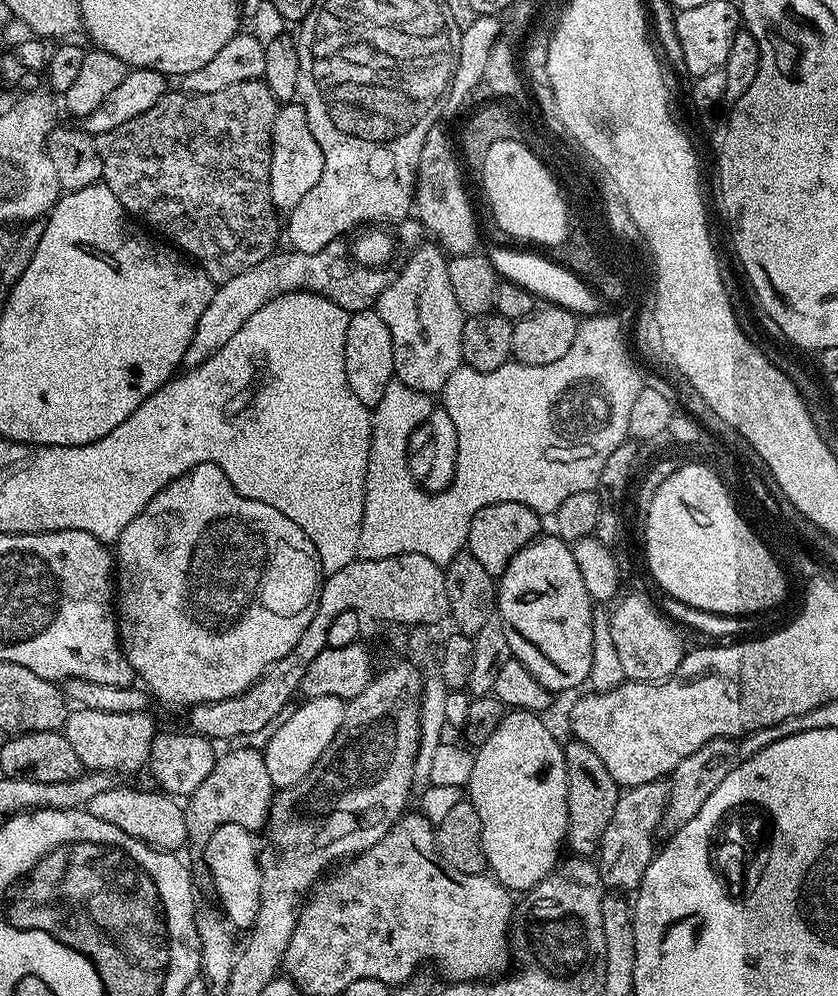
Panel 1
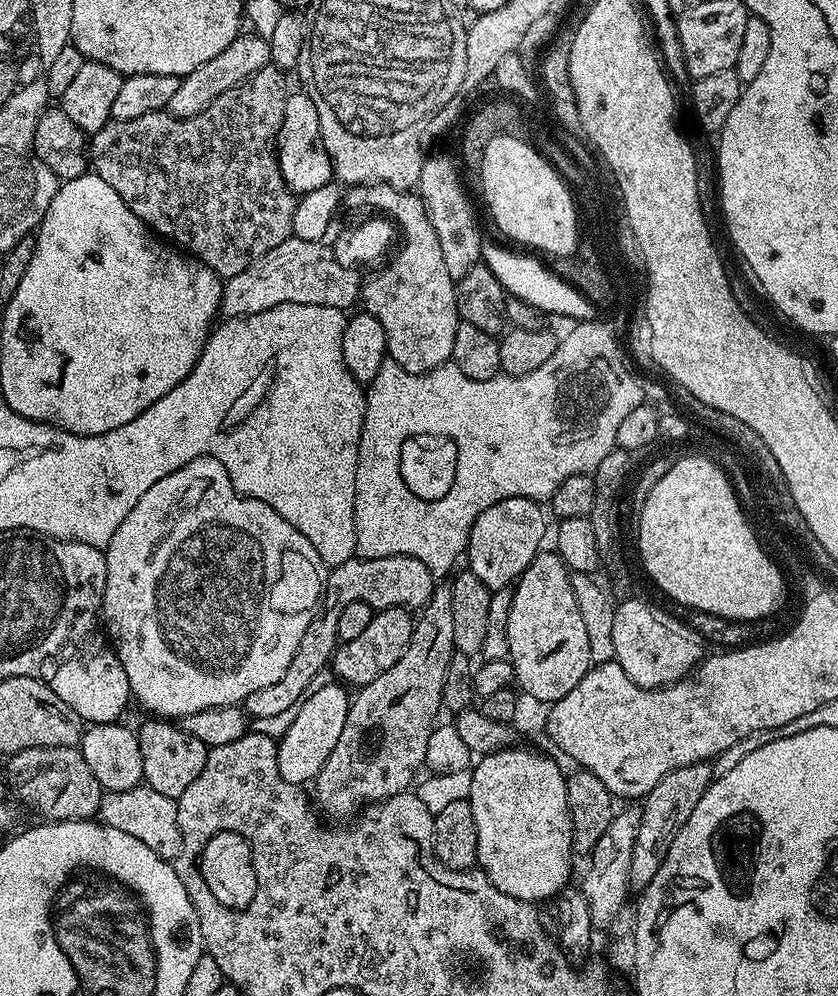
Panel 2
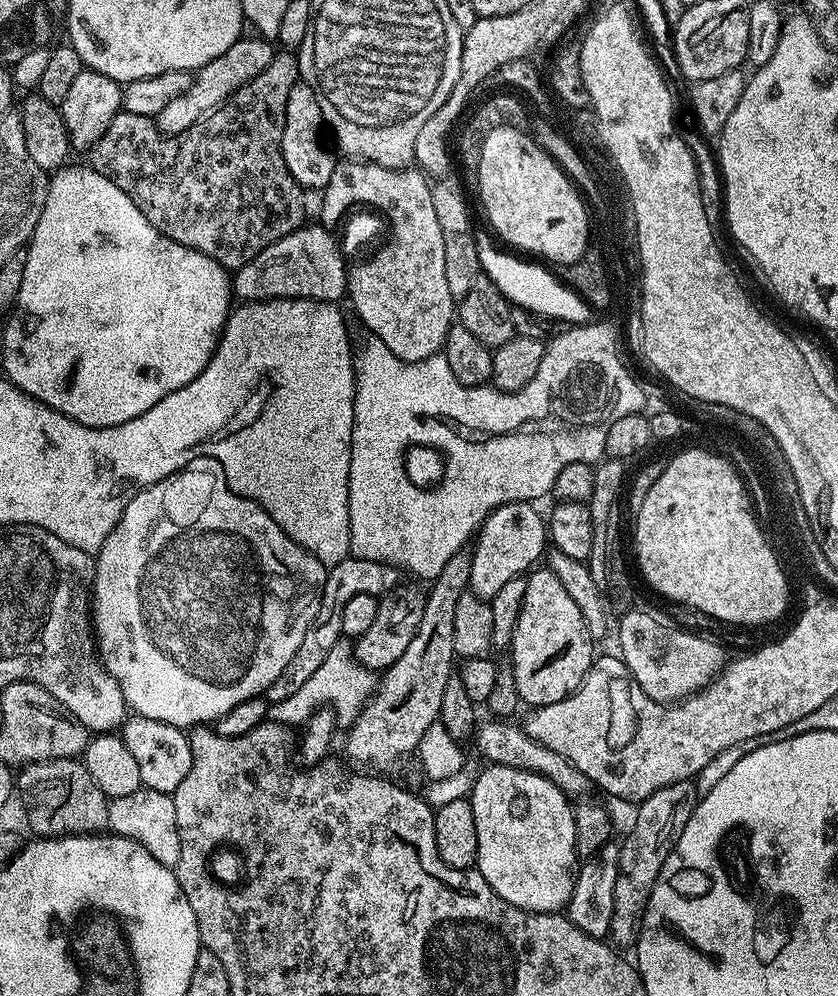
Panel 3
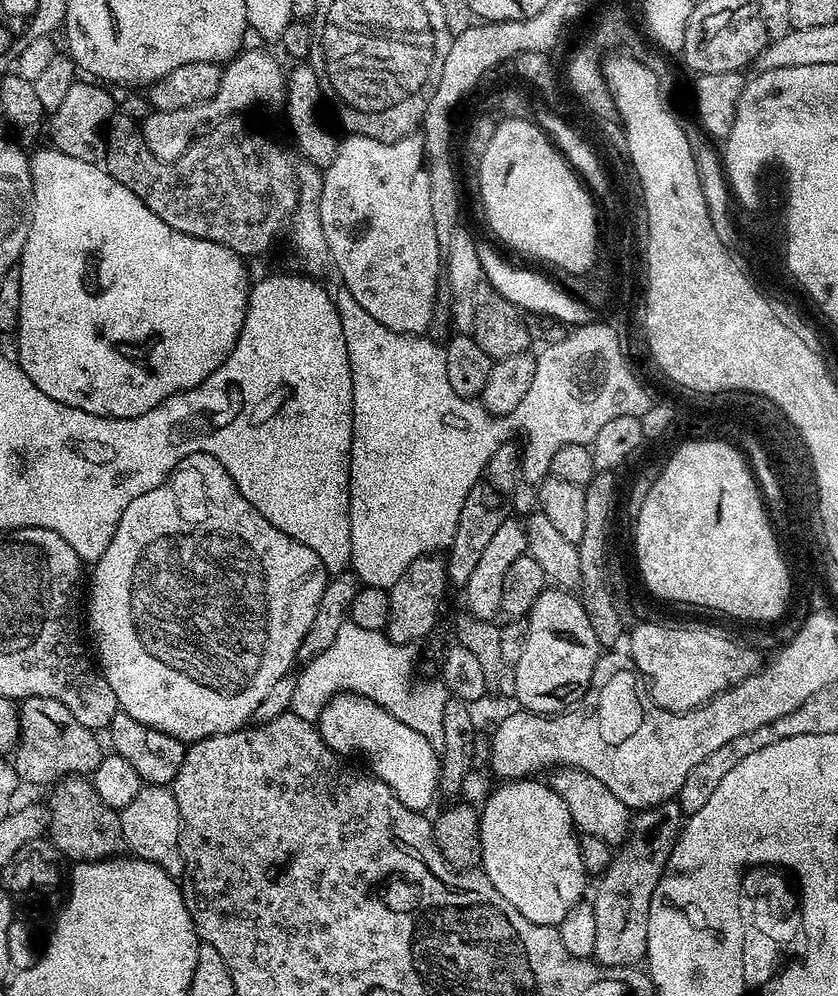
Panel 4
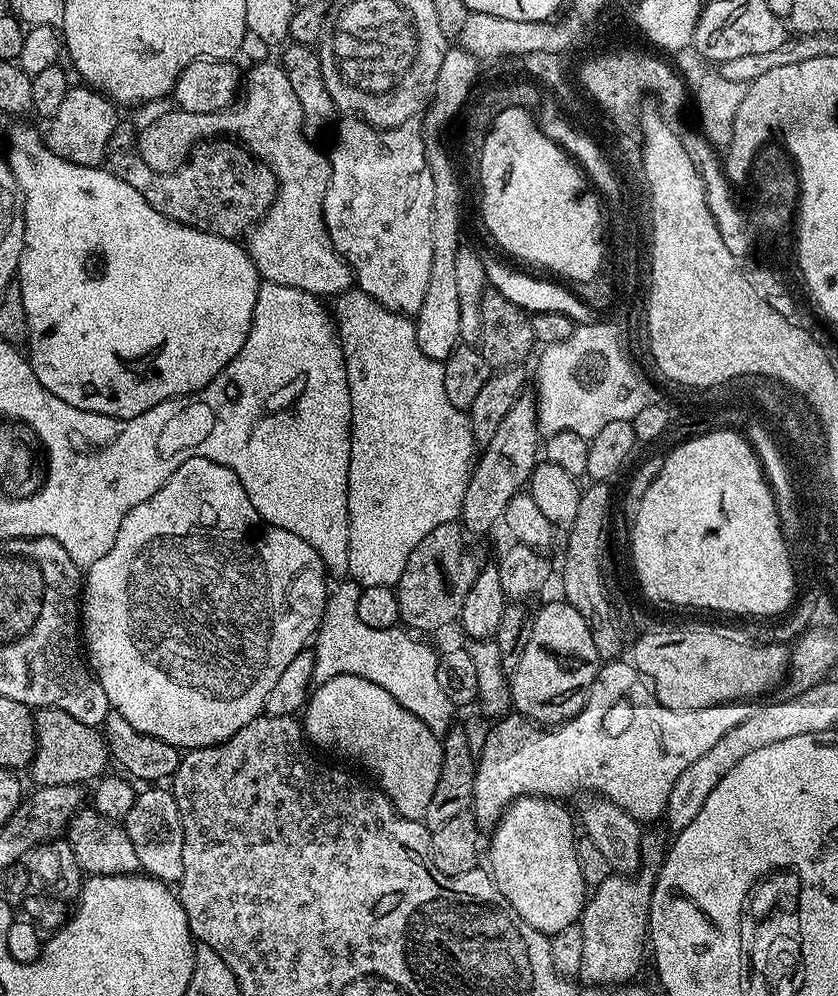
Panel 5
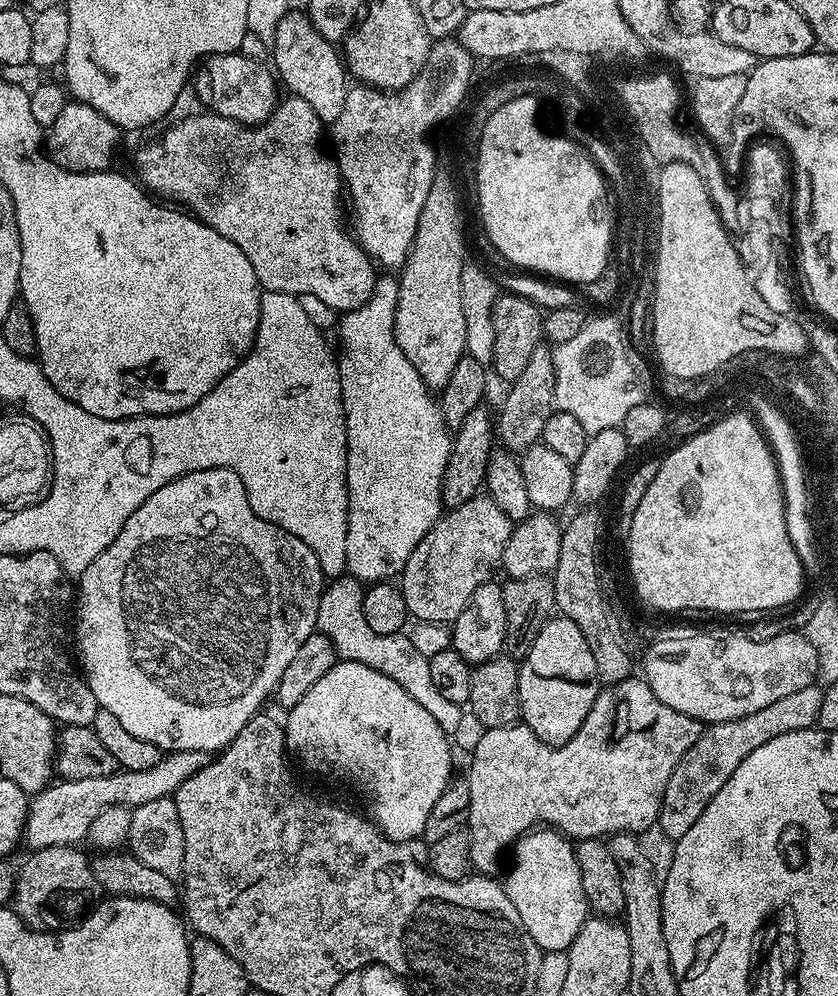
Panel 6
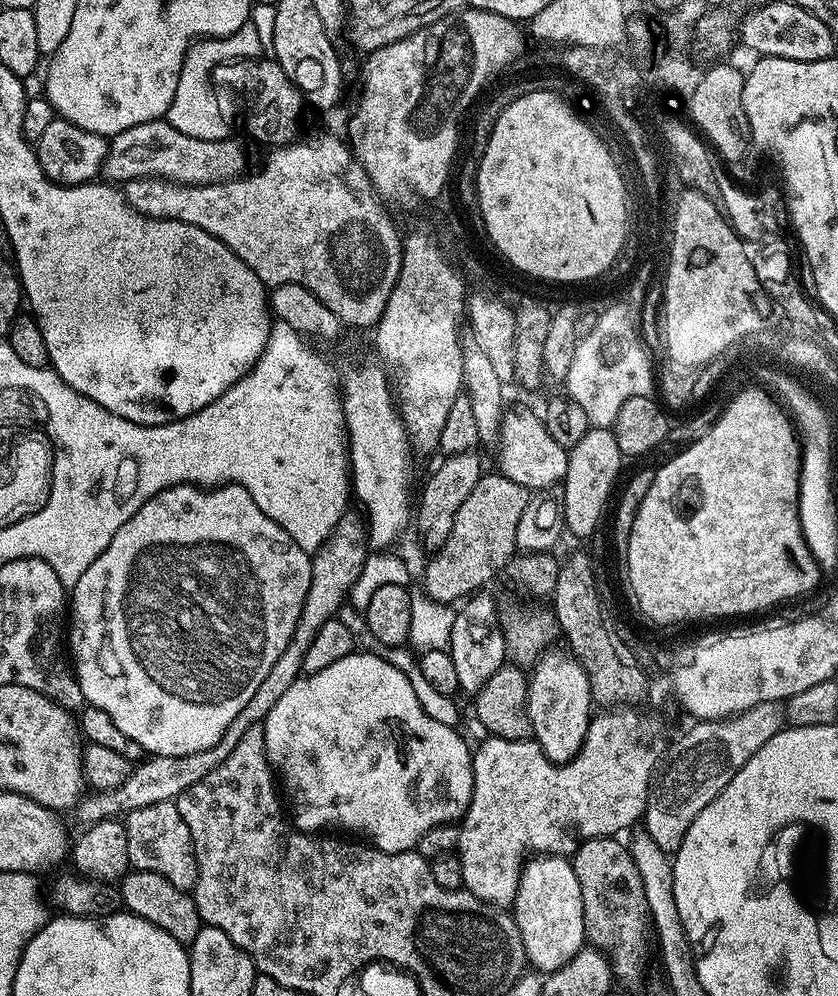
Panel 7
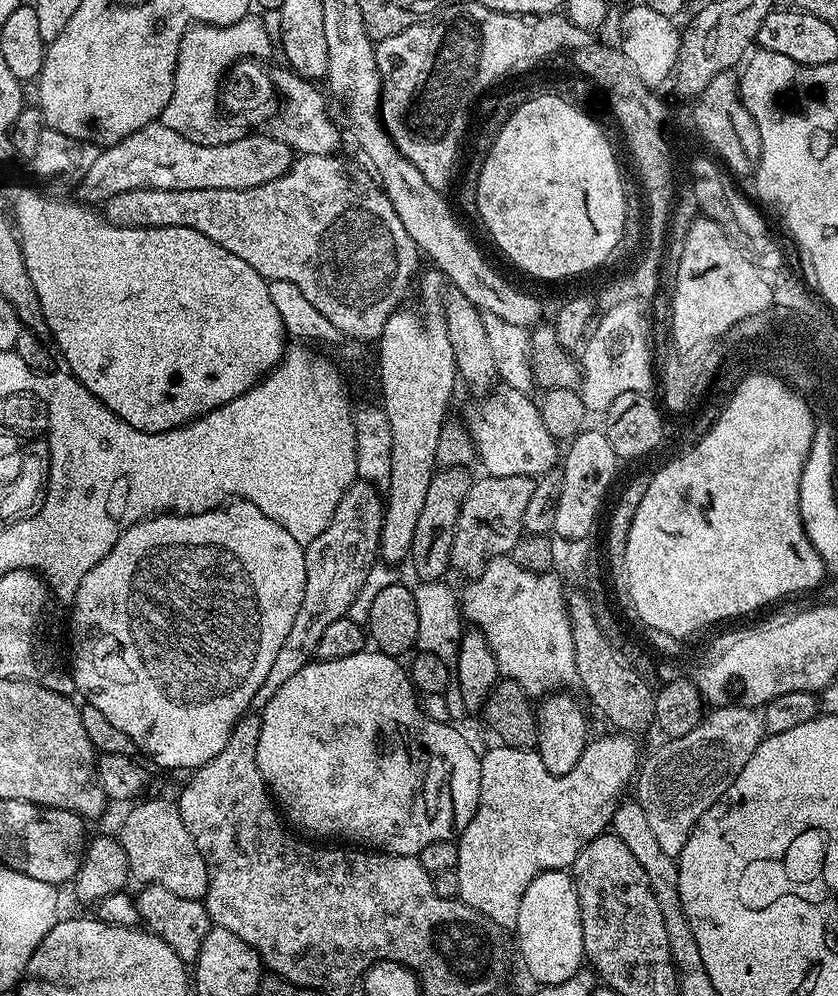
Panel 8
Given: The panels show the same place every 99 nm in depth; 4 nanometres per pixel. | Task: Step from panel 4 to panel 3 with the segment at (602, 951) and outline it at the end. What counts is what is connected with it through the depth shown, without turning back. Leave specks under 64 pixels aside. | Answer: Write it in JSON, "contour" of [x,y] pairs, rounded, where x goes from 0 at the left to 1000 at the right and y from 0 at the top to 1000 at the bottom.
{"contour":[[[826,783],[804,785],[800,789],[790,789],[776,801],[763,804],[759,824],[749,835],[745,847],[739,848],[740,862],[733,886],[733,916],[728,922],[728,944],[732,949],[758,949],[764,941],[764,926],[776,906],[776,898],[780,894],[780,886],[795,865],[795,861],[807,851],[809,841],[823,825],[827,813],[831,812],[833,796]]]}

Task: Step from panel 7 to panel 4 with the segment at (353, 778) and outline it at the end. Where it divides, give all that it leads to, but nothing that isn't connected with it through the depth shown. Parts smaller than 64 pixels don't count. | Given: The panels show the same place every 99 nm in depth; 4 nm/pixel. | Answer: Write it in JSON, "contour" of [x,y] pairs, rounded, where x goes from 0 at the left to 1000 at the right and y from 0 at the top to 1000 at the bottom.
{"contour":[[[403,695],[382,714],[382,739],[397,755],[415,761],[419,755],[431,755],[439,762],[438,770],[484,809],[495,815],[506,815],[523,799],[525,790],[525,761],[523,752],[513,749],[499,733],[489,733],[484,725],[465,716],[439,700],[422,695]]]}

